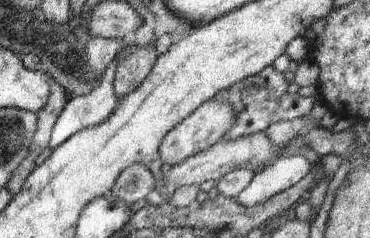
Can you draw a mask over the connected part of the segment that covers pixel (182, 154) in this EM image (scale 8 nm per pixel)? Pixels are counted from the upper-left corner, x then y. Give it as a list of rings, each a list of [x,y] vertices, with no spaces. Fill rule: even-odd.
[[[222,95],[212,98],[210,101],[197,107],[193,114],[183,119],[172,131],[169,131],[159,145],[159,159],[162,164],[169,164],[171,167],[181,164],[189,157],[211,149],[211,146],[220,142],[221,137],[233,127],[235,113],[233,107],[222,98]]]

